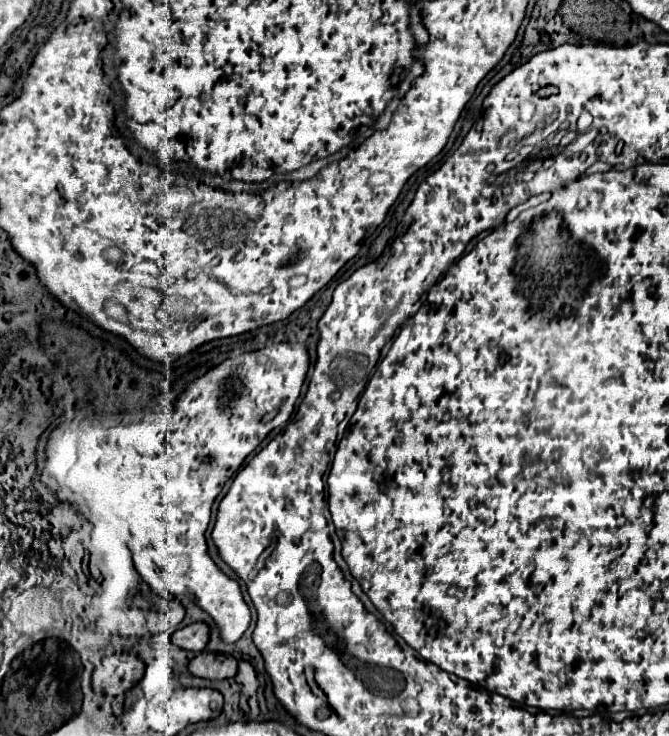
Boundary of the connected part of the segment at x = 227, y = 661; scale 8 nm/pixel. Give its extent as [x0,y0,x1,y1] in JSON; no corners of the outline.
[189,653,237,679]

